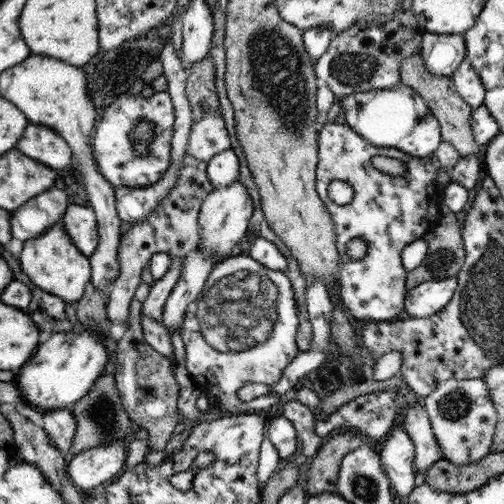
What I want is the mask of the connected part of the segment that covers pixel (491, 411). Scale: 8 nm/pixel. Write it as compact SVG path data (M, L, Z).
M450 379L441 382L423 401L423 408L444 460L465 466L488 455L497 424L497 413L484 379Z

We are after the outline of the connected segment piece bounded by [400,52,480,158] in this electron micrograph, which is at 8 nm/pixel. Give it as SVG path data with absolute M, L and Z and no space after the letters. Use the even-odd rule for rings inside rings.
M420 52L402 62L400 78L401 84L416 90L426 101L432 114L440 123L442 140L454 146L462 158L476 158L477 154L480 154L480 145L474 139L471 129L471 116L474 108L458 94L451 77L432 74L425 68Z

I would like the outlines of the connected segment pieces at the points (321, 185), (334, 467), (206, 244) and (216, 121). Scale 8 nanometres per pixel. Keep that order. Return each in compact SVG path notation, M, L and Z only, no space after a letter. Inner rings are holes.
M341 120L324 125L321 162L318 165L318 195L336 224L337 248L341 256L338 281L342 303L356 318L376 322L405 316L407 272L401 256L408 244L422 239L438 220L442 193L436 180L437 171L430 157L414 157L395 148L374 146ZM378 155L402 161L406 165L406 174L390 176L376 170L372 157ZM332 180L341 180L353 188L354 197L349 206L334 204L328 198L327 188ZM354 237L362 237L368 243L367 255L362 260L352 260L346 252L346 243Z
M348 430L341 435L330 438L308 462L308 483L305 490L308 497L322 493L337 492L337 481L340 477L341 462L348 453L365 444L363 436Z
M236 179L232 185L214 189L201 206L201 242L198 249L216 257L216 264L233 254L234 248L252 225L254 205L245 183Z
M220 110L206 111L192 126L187 144L188 153L208 163L214 155L230 148L230 137L222 113Z

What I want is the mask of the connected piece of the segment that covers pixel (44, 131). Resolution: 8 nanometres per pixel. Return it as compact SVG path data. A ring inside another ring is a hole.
M29 124L18 150L54 170L64 170L72 162L69 143L52 127L40 124Z

